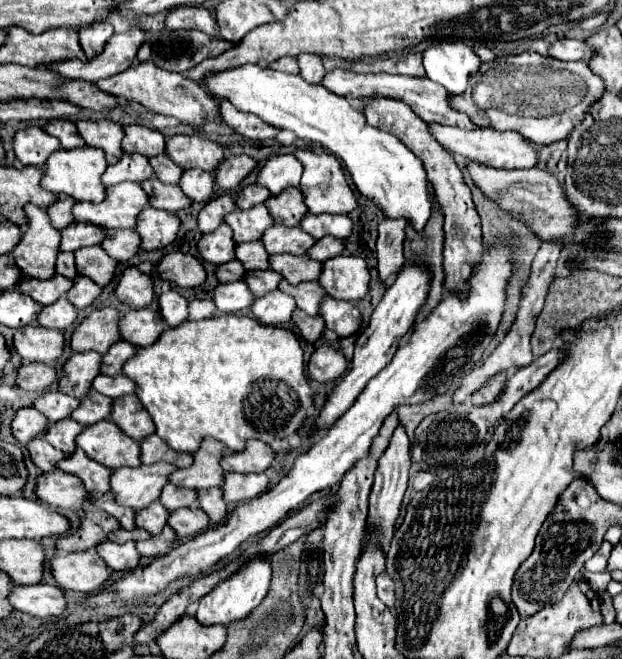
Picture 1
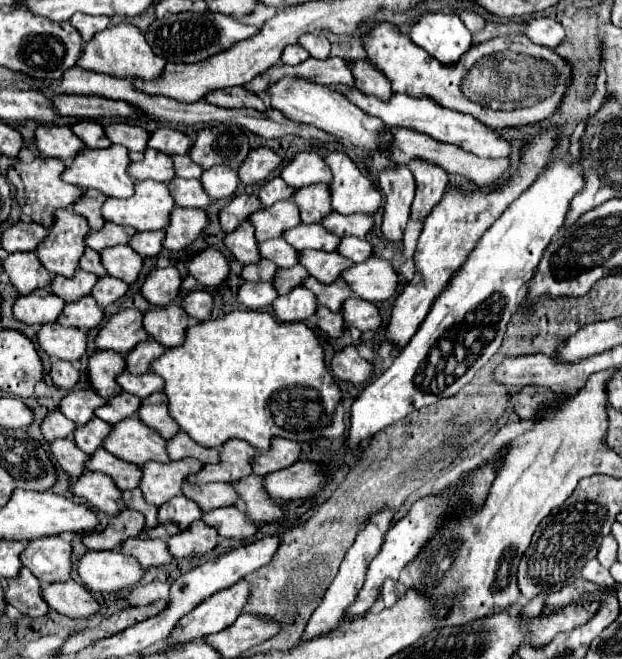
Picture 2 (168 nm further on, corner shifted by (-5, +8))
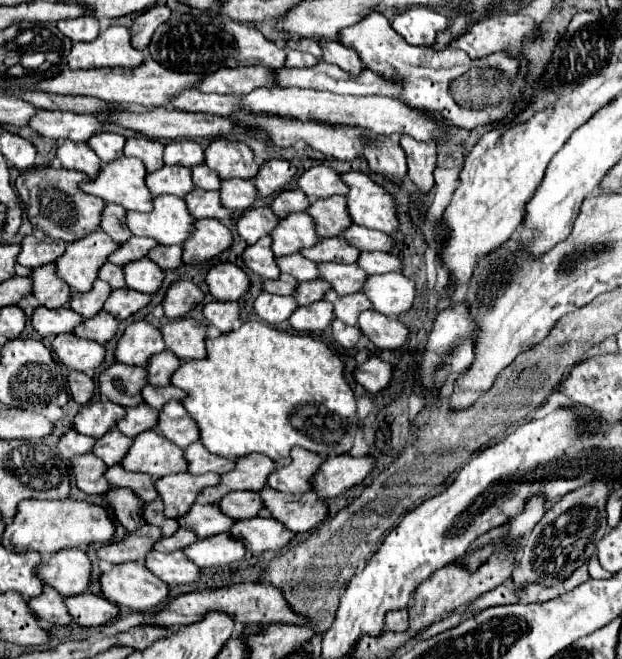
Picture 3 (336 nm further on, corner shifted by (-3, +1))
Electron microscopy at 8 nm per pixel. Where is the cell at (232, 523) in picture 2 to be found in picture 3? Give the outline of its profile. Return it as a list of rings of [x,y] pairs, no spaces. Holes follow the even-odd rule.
[[[261,516],[249,520],[237,520],[235,528],[231,528],[229,532],[233,538],[239,538],[249,552],[279,550],[295,538],[295,532],[285,528],[281,522]]]

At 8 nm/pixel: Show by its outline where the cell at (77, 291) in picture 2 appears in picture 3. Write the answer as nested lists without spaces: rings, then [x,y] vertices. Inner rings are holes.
[[[99,280],[99,282],[95,282],[91,292],[87,292],[87,294],[73,294],[69,306],[75,312],[79,312],[81,316],[93,318],[95,314],[99,314],[103,310],[103,304],[105,304],[105,300],[109,298],[111,292],[113,292],[113,288],[107,286],[107,282]]]

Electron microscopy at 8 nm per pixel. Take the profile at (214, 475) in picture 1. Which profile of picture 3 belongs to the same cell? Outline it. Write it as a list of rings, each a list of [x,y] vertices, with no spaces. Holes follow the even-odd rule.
[[[249,454],[247,458],[237,458],[237,468],[221,476],[223,484],[211,490],[203,490],[201,496],[207,504],[217,504],[219,500],[223,500],[225,494],[235,490],[259,492],[267,486],[267,478],[273,470],[277,470],[275,462],[271,462],[267,456],[261,454]]]

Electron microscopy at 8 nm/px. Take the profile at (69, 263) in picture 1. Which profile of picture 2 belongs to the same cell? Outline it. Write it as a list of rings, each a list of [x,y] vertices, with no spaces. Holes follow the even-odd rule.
[[[85,249],[85,253],[81,255],[81,259],[79,259],[79,269],[83,269],[83,271],[91,271],[91,273],[95,273],[95,275],[105,275],[105,269],[101,267],[101,261],[99,261],[99,255],[97,255],[97,251],[93,251],[93,249]]]

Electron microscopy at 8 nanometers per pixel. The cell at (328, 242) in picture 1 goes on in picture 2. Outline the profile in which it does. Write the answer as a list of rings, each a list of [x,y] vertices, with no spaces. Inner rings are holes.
[[[343,237],[343,239],[339,241],[337,251],[339,251],[343,257],[359,263],[359,261],[365,261],[365,259],[373,253],[373,247],[371,247],[365,239],[359,239],[359,237]]]

